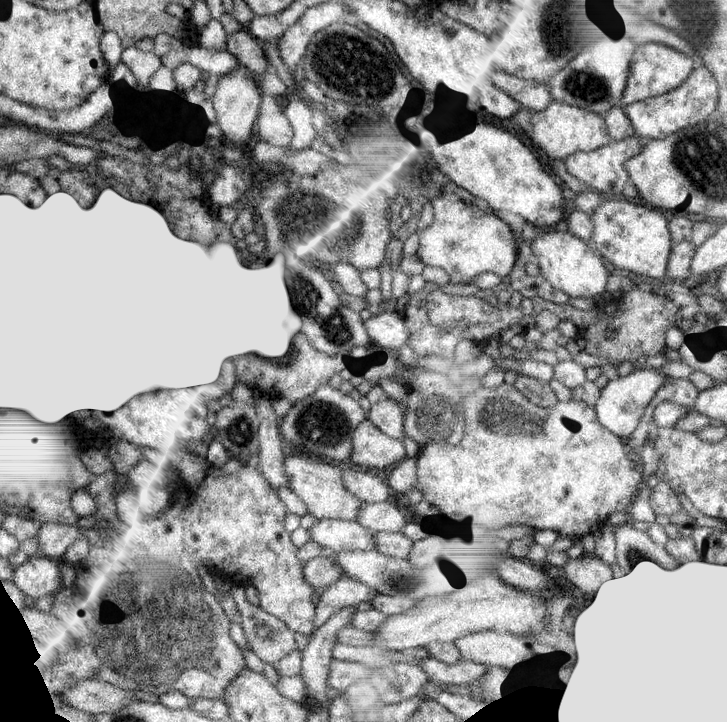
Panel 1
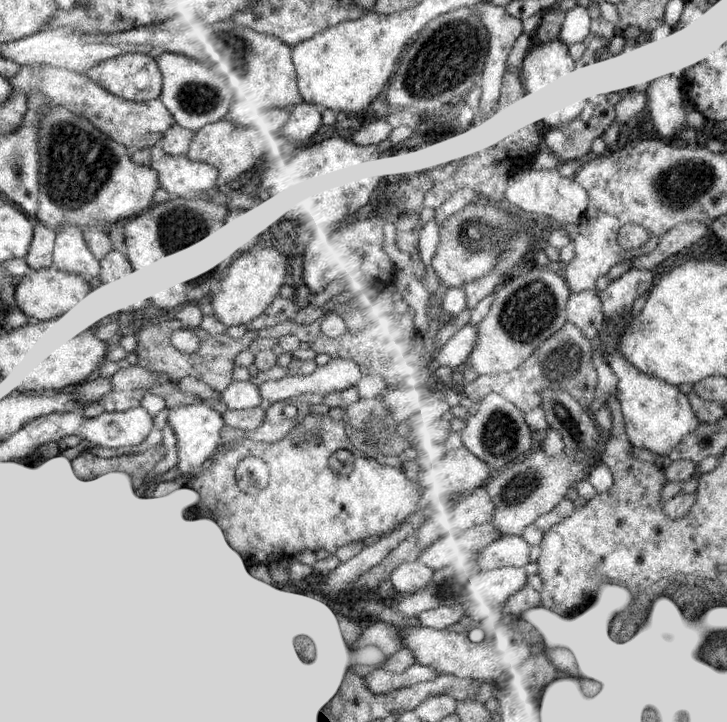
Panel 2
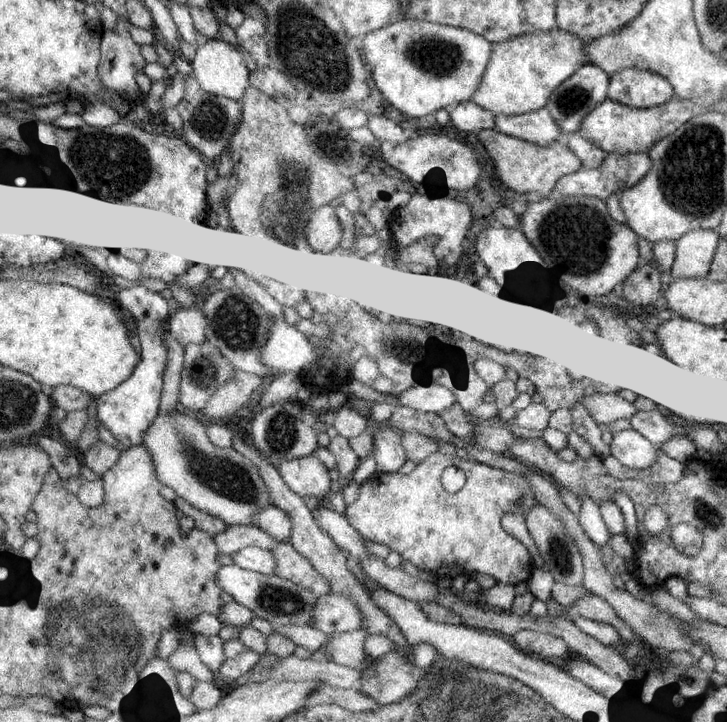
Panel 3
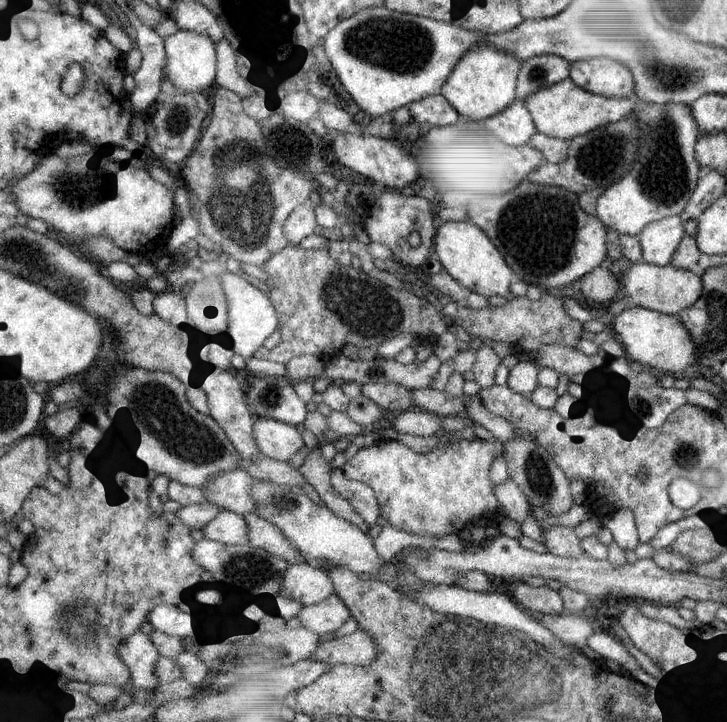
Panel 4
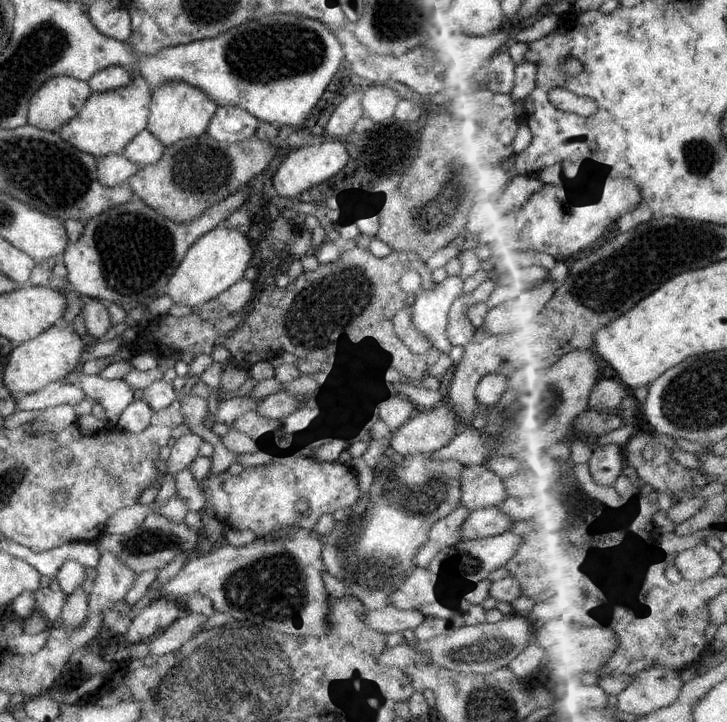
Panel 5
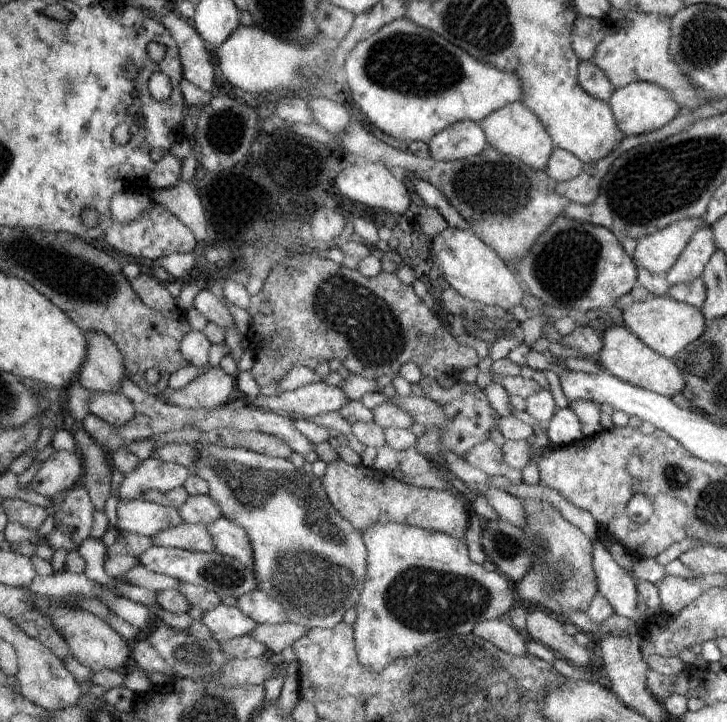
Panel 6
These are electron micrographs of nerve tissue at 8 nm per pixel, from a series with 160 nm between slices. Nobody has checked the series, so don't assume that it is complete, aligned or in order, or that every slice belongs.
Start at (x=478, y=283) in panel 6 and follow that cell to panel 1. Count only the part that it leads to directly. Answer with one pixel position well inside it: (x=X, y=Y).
(x=563, y=260)

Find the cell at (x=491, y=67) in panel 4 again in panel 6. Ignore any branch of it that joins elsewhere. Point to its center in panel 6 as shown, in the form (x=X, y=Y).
(x=514, y=130)

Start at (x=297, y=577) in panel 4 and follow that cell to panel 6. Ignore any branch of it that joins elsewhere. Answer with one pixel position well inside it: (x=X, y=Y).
(x=259, y=606)

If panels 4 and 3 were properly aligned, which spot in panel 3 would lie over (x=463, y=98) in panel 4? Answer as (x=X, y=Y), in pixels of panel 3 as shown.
(x=499, y=108)

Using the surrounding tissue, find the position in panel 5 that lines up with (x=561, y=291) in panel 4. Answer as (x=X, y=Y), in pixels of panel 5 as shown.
(x=113, y=309)

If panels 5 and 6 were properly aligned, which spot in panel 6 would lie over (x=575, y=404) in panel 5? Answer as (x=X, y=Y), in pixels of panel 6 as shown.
(x=125, y=406)

